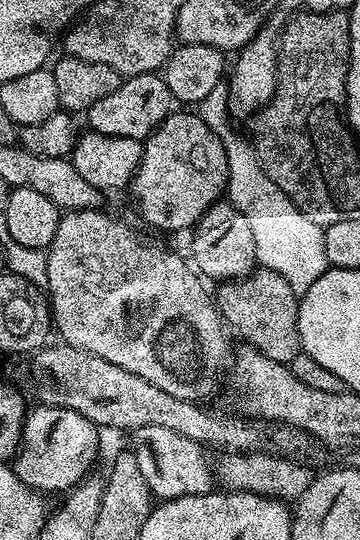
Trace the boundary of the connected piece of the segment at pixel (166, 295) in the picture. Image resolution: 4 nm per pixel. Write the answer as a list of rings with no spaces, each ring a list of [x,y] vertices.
[[[80,209],[67,211],[60,216],[59,230],[53,239],[50,248],[47,249],[47,262],[49,263],[49,283],[46,290],[49,292],[49,304],[51,306],[51,320],[56,334],[60,333],[62,344],[72,345],[81,351],[89,351],[89,355],[101,355],[101,359],[109,359],[109,363],[117,363],[117,367],[125,367],[125,371],[133,371],[133,375],[139,375],[153,387],[161,387],[173,399],[185,399],[196,403],[206,402],[206,397],[211,397],[219,389],[219,376],[223,368],[228,368],[231,345],[227,342],[229,329],[222,315],[215,308],[212,294],[207,293],[204,278],[189,264],[186,256],[178,257],[171,249],[162,249],[151,241],[142,241],[129,226],[123,221],[114,221],[109,214],[99,209]]]

